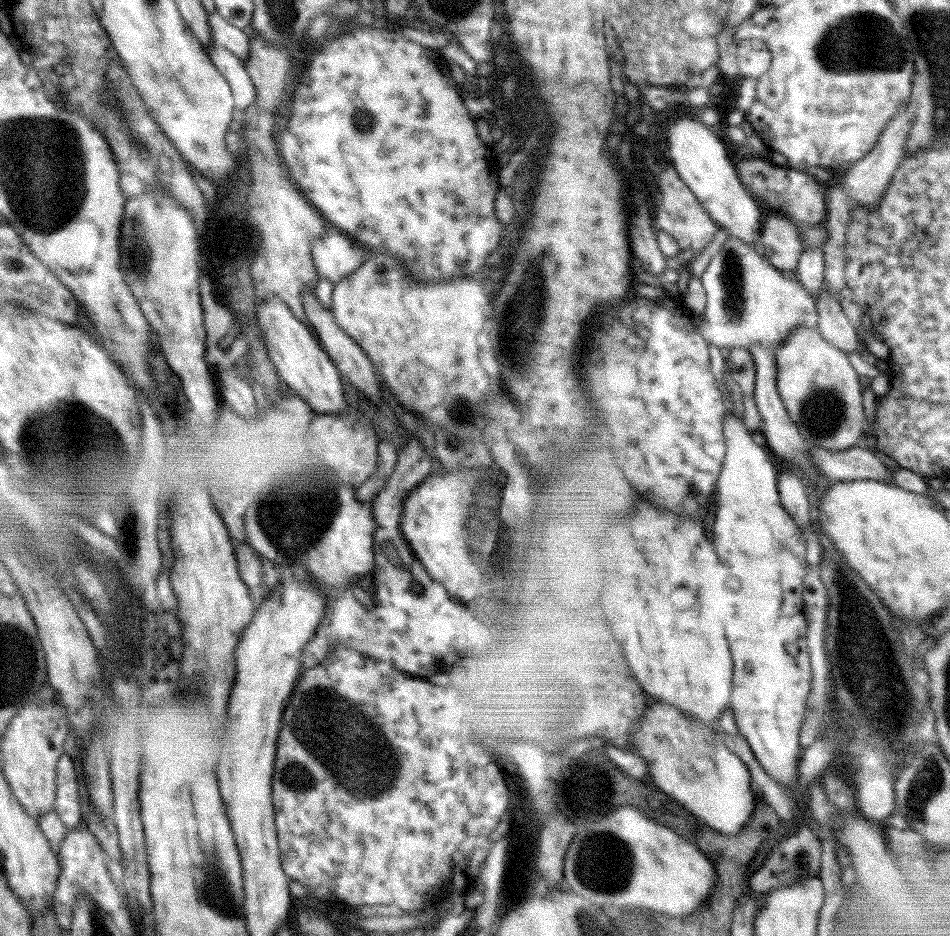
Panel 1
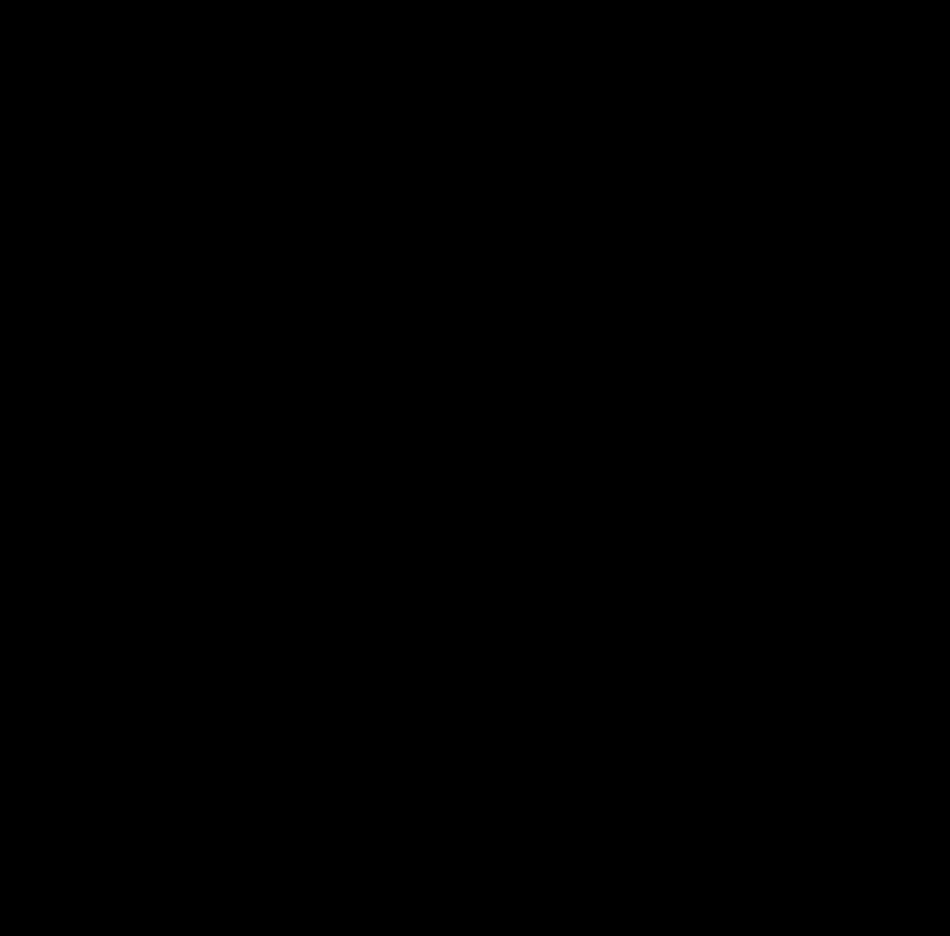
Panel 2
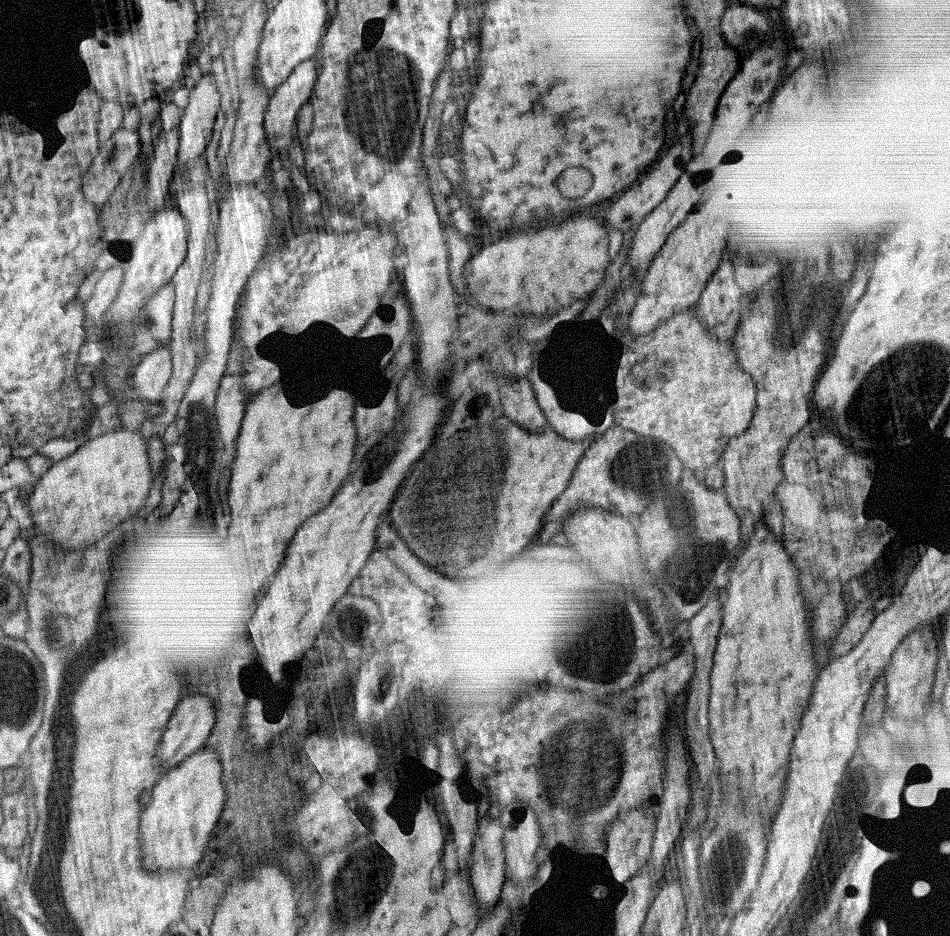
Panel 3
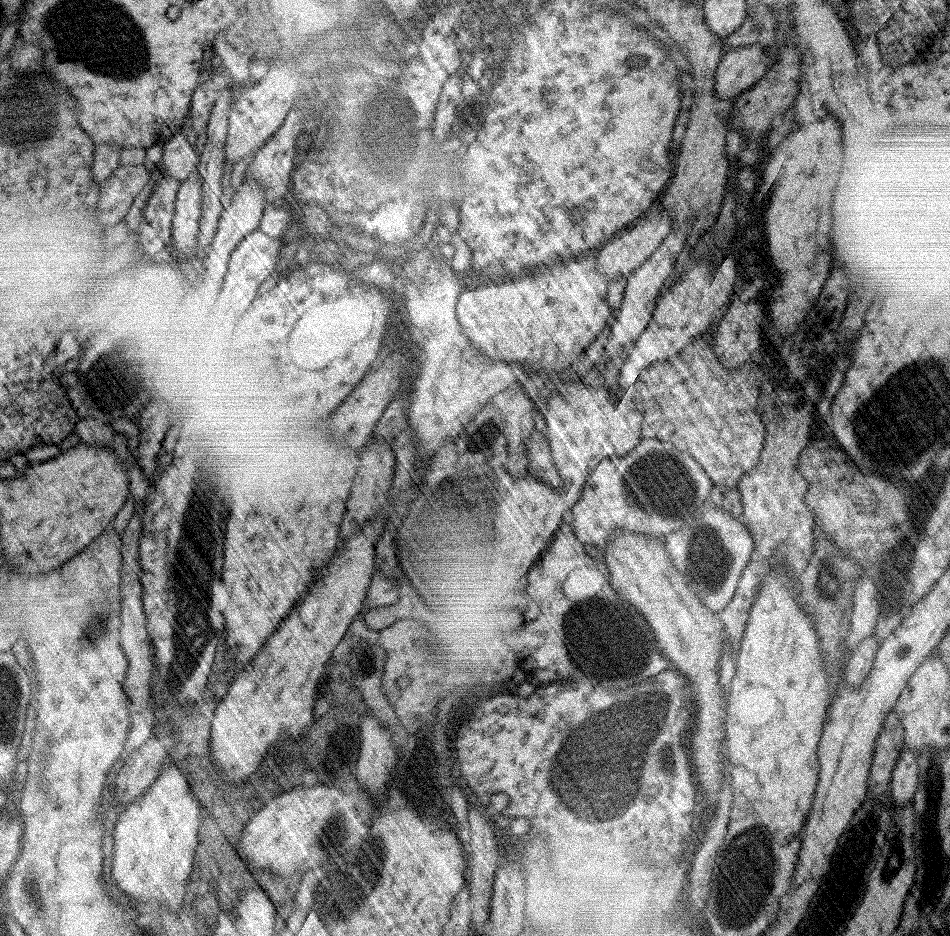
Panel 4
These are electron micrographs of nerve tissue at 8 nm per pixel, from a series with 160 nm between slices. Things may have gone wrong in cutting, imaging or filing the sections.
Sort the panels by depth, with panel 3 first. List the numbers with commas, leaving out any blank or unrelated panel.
3, 4, 1

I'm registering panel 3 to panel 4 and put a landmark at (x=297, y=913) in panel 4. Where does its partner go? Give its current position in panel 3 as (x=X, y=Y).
(x=316, y=916)

